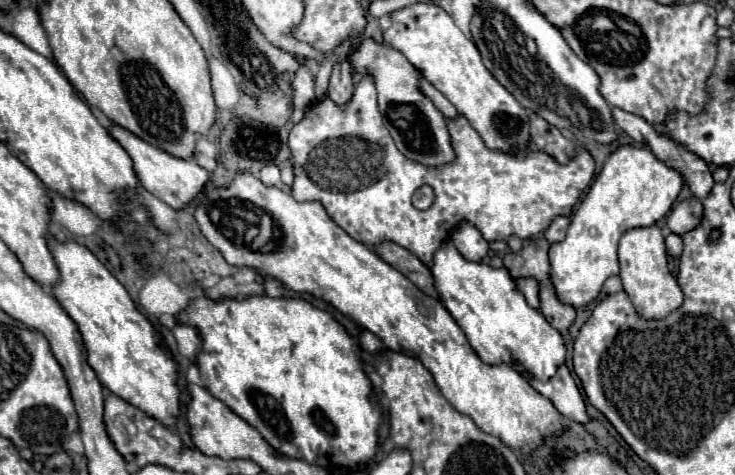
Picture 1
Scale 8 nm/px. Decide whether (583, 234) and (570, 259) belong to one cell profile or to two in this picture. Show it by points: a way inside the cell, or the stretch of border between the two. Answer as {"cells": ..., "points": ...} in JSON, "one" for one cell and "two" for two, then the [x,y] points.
{"cells":"one","points":[[575,247]]}

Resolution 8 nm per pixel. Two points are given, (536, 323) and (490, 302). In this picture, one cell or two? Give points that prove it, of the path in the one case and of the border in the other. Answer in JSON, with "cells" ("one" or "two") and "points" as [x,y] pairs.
{"cells":"one","points":[[536,322],[531,317],[527,322],[502,307]]}

